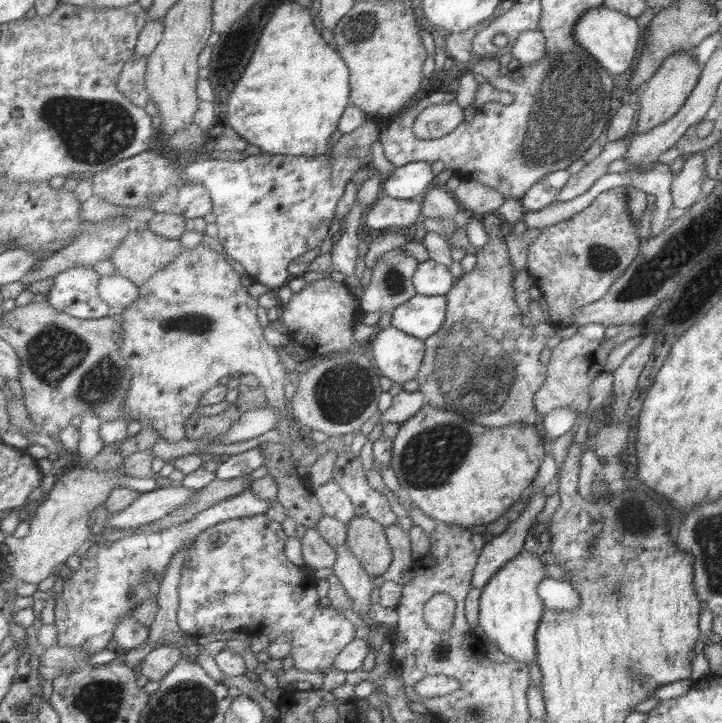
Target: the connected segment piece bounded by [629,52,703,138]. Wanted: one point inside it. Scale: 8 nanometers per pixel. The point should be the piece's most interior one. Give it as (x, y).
(665, 92)

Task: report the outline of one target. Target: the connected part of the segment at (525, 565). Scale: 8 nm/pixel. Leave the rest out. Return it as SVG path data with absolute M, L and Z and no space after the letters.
M525 550L506 562L482 588L479 625L485 631L490 648L501 650L514 661L537 664L536 634L545 604L538 594L538 583L546 577L546 564L537 554Z

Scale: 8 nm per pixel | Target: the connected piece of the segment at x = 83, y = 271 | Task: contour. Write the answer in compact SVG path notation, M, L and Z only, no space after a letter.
M95 266L70 268L54 276L50 294L43 297L60 311L81 319L111 316L113 308L101 292L102 277Z

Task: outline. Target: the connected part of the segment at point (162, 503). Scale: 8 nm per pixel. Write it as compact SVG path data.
M177 483L169 488L142 493L132 506L112 515L106 527L118 530L146 527L154 521L165 519L174 512L174 509L186 505L196 493L200 492Z

